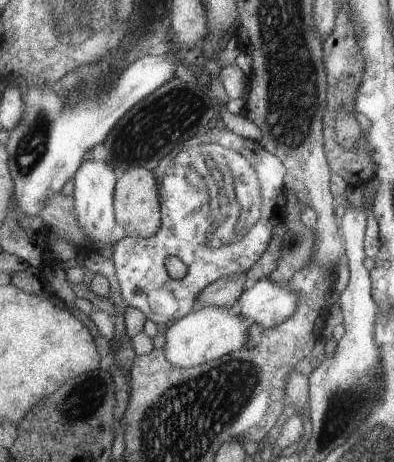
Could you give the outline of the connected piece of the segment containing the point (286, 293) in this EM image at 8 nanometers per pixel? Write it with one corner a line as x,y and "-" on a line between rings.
264,278
245,288
237,301
241,304
240,315
249,323
274,328
293,315
299,305
299,293

